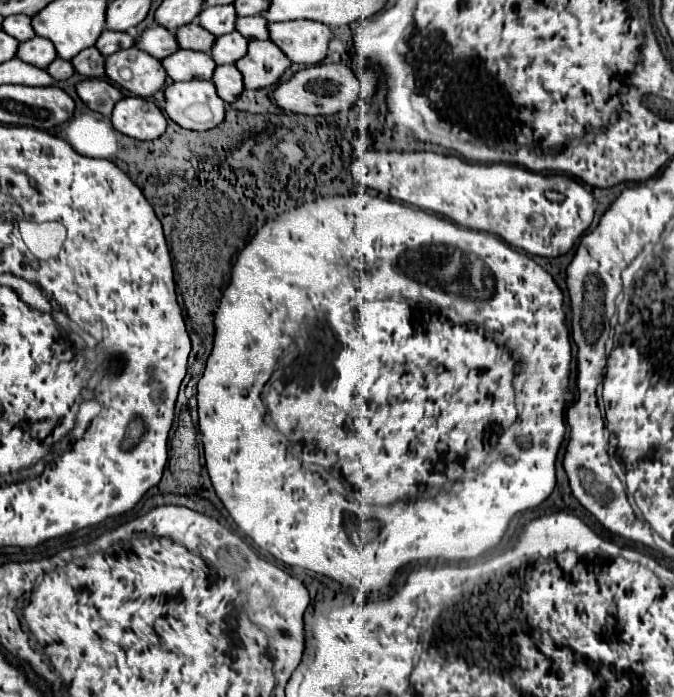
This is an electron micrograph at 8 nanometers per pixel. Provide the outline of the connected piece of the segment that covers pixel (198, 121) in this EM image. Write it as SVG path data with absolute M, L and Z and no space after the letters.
M192 80L192 82L174 82L166 88L166 114L182 128L188 130L210 130L224 120L226 102L218 96L212 80Z

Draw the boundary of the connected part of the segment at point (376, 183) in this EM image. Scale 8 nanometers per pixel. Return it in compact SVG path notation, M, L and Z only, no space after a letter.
M366 152L364 156L352 162L350 170L360 184L374 188L392 200L400 200L420 210L442 214L470 230L496 234L510 246L544 258L556 258L560 254L566 254L574 246L574 242L588 230L594 218L592 194L580 182L566 174L530 172L526 168L502 162L474 164L452 154L446 156L436 152Z

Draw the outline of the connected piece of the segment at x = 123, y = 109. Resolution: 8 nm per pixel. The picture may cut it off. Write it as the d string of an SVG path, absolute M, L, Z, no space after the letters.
M128 96L114 106L112 124L136 140L156 140L166 132L168 120L152 100Z

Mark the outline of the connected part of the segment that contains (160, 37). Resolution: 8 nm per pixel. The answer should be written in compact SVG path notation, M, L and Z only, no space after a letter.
M156 24L142 32L142 36L136 40L136 46L152 54L154 58L164 60L166 56L178 50L178 40L174 40L174 32L170 32L168 28L160 28L160 24Z

